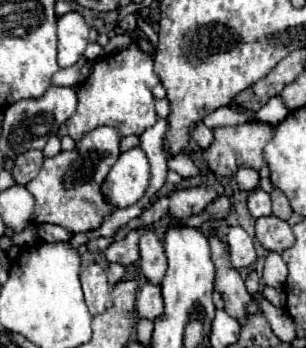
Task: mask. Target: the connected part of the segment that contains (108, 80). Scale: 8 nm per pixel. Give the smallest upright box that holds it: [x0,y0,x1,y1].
[59,38,159,140]

